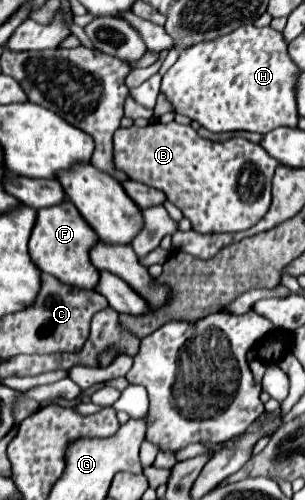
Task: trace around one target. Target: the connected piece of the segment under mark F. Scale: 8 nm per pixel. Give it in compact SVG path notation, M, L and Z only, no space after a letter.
M64 200L64 204L38 210L36 224L30 236L30 244L28 244L28 252L40 272L52 274L64 284L92 290L98 280L98 270L92 266L88 258L88 250L92 248L92 244L96 244L96 238L98 238L96 232L86 224L86 220L70 204L70 200Z

